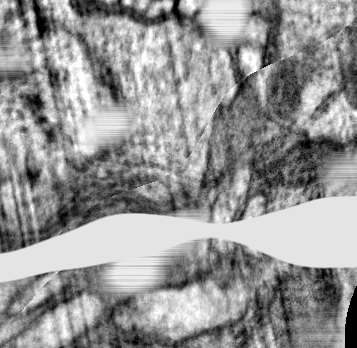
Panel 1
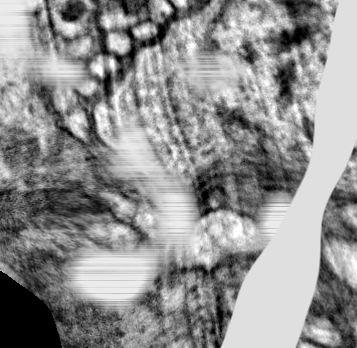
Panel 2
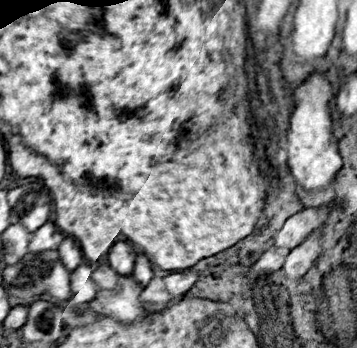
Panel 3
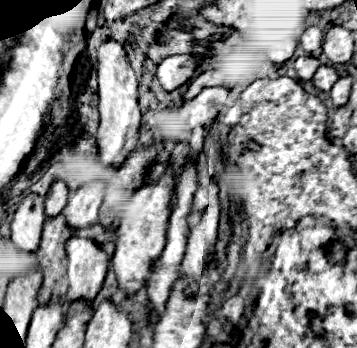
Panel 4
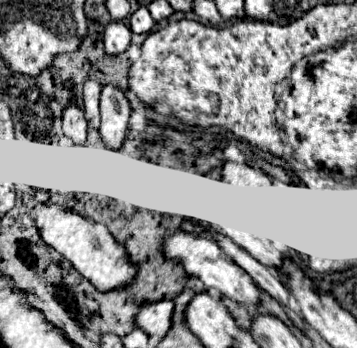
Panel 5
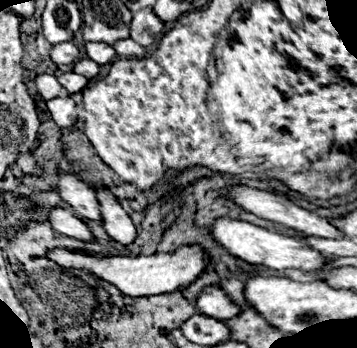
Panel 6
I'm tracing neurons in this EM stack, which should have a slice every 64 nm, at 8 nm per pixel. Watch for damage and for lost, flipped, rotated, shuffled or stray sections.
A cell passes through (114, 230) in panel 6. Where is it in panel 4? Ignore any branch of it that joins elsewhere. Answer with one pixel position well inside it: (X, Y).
(205, 108)

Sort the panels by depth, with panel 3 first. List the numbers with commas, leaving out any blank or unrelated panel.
3, 2, 1, 6, 5, 4

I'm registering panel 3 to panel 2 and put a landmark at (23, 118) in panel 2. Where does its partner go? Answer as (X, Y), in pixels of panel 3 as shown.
(172, 337)

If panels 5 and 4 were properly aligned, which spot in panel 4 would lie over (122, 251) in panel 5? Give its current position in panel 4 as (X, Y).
(129, 163)

